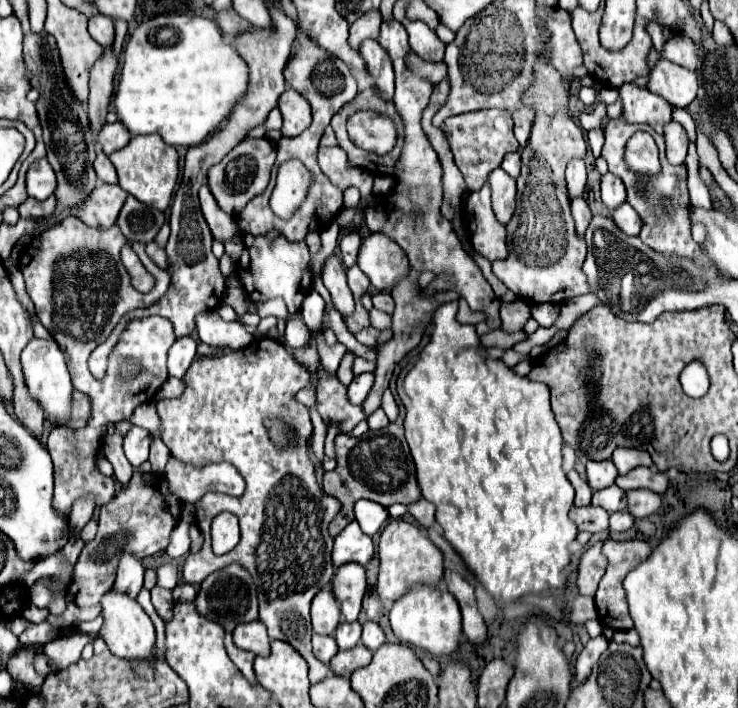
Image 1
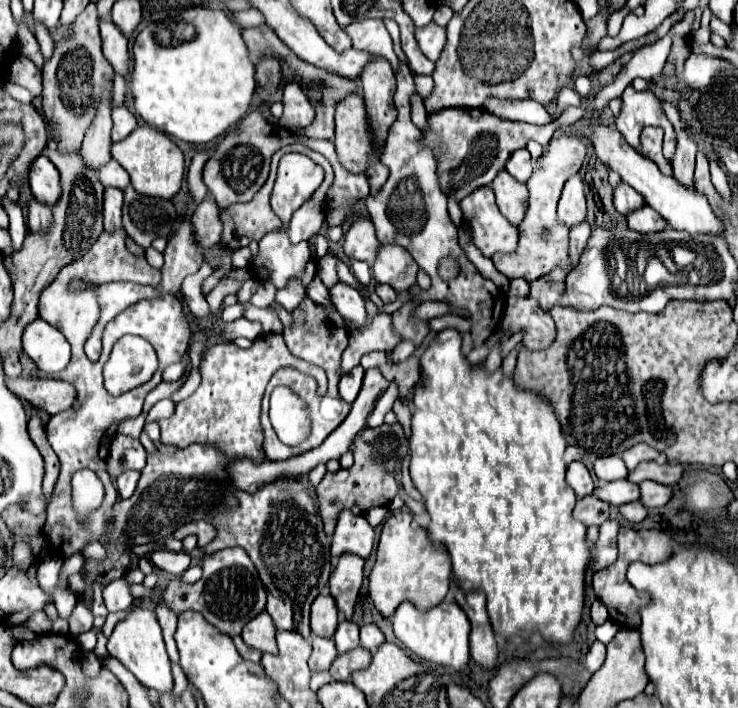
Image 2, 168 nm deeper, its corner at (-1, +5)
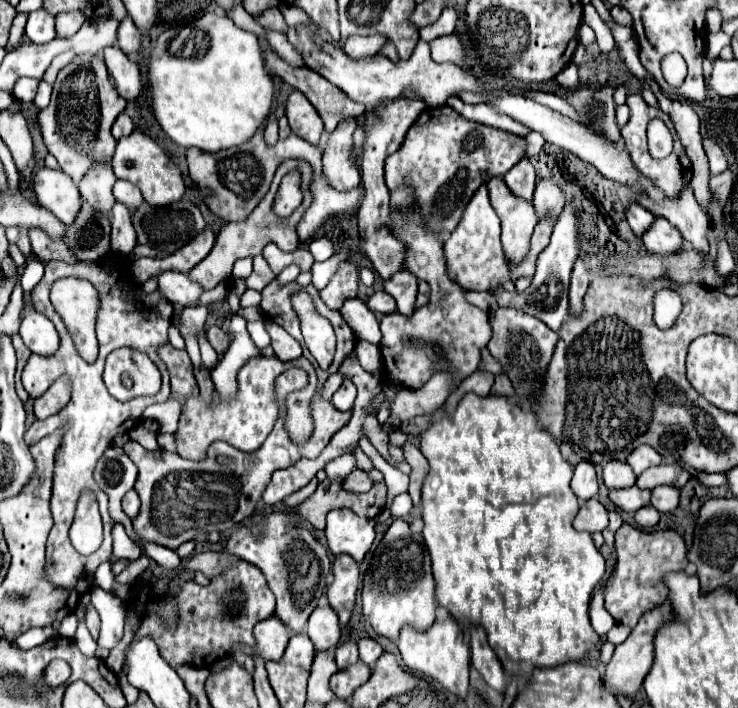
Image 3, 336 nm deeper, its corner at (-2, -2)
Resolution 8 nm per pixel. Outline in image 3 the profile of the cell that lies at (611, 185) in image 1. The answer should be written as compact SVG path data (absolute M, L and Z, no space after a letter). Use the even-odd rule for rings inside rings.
M632 204L628 210L626 210L626 218L628 218L628 224L630 224L630 228L634 230L634 234L640 238L642 234L644 234L644 230L648 230L650 226L652 226L652 222L656 220L656 216L650 212L650 210L646 210L646 208L642 208L640 204Z

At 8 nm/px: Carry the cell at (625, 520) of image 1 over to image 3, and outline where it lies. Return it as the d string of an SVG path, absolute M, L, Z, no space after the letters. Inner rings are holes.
M644 506L644 508L640 508L640 510L636 512L634 518L636 518L638 526L650 528L650 526L656 526L656 524L658 524L660 512L656 512L656 508L652 508L652 506Z

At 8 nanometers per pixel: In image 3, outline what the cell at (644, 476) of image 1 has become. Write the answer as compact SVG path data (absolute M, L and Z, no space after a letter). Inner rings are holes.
M660 464L660 466L652 466L646 472L642 472L638 476L636 486L638 488L656 488L656 486L668 484L668 486L682 488L688 482L688 478L690 478L690 474L680 464Z

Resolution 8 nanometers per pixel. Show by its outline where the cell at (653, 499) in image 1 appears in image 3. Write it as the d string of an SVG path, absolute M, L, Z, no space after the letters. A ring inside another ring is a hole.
M656 486L652 490L652 506L658 512L672 512L676 510L680 500L680 490L672 486Z

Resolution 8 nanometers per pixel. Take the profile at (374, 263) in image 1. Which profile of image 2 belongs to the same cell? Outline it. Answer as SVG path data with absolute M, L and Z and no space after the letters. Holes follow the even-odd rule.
M381 245L373 263L373 277L377 283L391 285L397 293L409 289L417 277L417 263L399 245Z

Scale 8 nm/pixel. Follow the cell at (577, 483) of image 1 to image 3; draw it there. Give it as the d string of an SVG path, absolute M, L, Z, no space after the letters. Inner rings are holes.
M582 460L576 468L574 468L574 478L572 478L572 490L578 496L578 500L586 502L592 496L598 494L598 478L596 478L596 470L592 462Z

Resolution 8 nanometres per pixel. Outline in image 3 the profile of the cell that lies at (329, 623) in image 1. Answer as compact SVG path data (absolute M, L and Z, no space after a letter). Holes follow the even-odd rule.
M330 606L316 608L308 620L308 636L316 650L332 650L340 640L338 616Z

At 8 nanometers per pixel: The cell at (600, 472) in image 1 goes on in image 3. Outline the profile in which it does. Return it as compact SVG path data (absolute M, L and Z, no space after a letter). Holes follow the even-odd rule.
M610 460L604 466L604 484L608 488L630 488L636 484L636 474L632 472L628 462Z

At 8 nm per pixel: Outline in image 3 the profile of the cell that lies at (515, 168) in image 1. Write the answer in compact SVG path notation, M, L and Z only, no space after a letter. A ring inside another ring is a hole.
M524 158L520 160L518 164L514 164L510 168L510 172L504 174L504 182L506 186L510 188L510 192L518 198L524 198L524 200L532 200L532 194L534 194L534 186L536 186L536 174L534 174L534 168L532 164Z

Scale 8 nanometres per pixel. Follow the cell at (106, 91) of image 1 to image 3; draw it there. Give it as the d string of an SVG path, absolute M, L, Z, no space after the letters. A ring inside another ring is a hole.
M94 164L90 172L84 176L84 180L78 184L78 188L80 188L82 198L86 198L86 202L92 208L96 208L96 212L104 212L104 216L110 218L112 204L116 202L116 198L112 196L114 182L116 182L116 176L112 168Z

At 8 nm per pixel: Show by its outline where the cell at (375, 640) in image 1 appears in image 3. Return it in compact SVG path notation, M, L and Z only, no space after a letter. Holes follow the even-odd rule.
M362 638L358 642L358 650L360 650L360 660L364 664L368 664L368 666L372 666L384 652L382 646L376 640L372 640L372 638Z

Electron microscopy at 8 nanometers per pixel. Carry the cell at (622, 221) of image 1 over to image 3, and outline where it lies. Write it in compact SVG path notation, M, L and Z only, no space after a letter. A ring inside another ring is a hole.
M656 218L652 228L648 232L644 232L642 242L648 252L652 252L656 256L670 256L670 254L676 254L678 250L682 250L684 238L668 220Z

